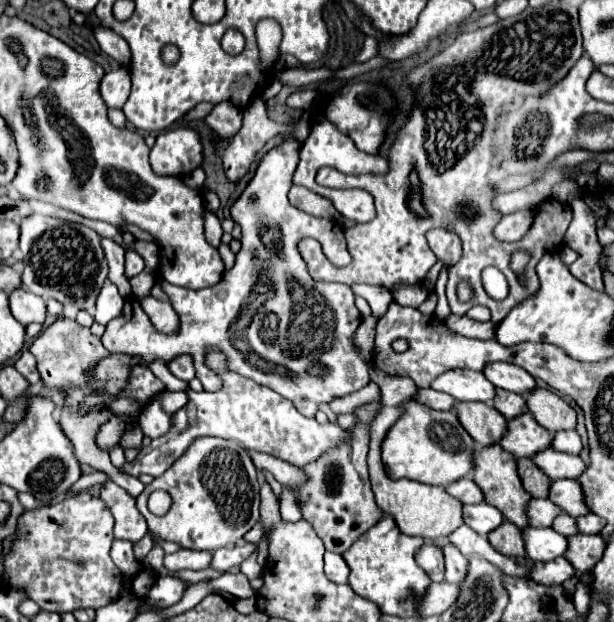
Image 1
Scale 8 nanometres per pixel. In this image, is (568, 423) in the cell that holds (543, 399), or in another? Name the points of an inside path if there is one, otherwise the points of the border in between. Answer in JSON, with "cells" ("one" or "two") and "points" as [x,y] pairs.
{"cells":"one","points":[[554,420]]}

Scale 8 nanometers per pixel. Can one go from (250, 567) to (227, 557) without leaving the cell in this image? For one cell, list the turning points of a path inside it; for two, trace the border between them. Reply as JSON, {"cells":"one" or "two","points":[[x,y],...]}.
{"cells":"two","points":[[240,565],[246,558],[249,558],[258,548]]}

